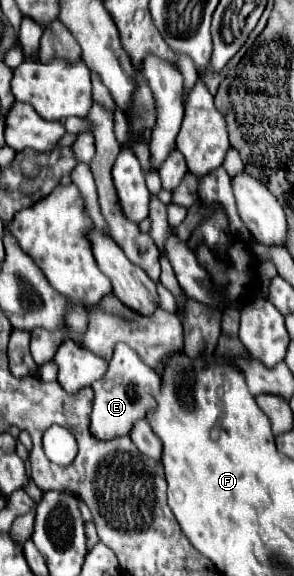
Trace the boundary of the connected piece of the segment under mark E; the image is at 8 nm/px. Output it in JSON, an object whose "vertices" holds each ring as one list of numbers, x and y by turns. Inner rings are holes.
{"vertices":[[117,344,107,374,93,384,93,390,95,402,91,414,91,434,99,440,113,440,117,436,129,436,133,424,145,418,153,406,157,408,155,394,161,392,161,380,153,368,143,364,133,348,127,344],[117,380,121,380,121,384,117,384]]}

